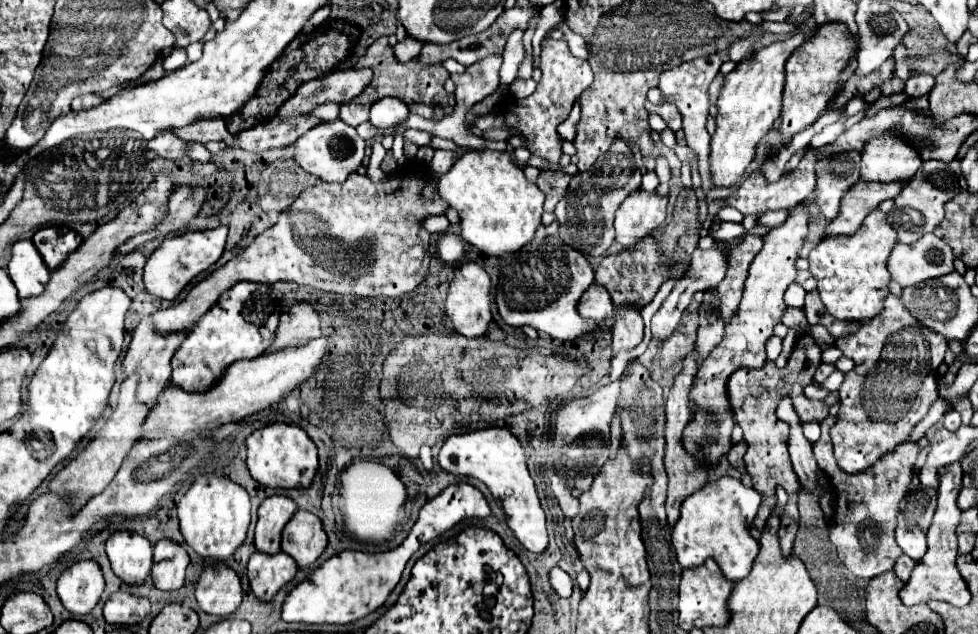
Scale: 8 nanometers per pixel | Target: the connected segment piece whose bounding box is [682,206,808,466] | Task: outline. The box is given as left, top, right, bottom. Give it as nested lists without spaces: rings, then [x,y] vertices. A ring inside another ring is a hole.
[[[796,206],[790,210],[786,222],[778,228],[772,228],[768,236],[764,236],[764,248],[756,254],[750,274],[744,286],[742,302],[738,304],[736,316],[732,316],[724,324],[724,338],[720,344],[706,356],[706,360],[700,364],[698,374],[694,378],[694,386],[690,390],[690,406],[698,406],[698,410],[708,412],[704,418],[692,418],[692,422],[682,432],[682,444],[684,448],[694,454],[702,448],[706,460],[710,466],[718,464],[718,460],[732,448],[732,428],[734,428],[734,414],[728,402],[728,378],[732,372],[740,368],[762,368],[766,362],[766,340],[772,336],[774,326],[780,322],[786,304],[784,304],[784,292],[786,288],[796,280],[796,258],[798,250],[802,248],[802,242],[808,234],[808,212],[802,210],[802,206]],[[694,424],[708,424],[710,430],[694,430]]]

